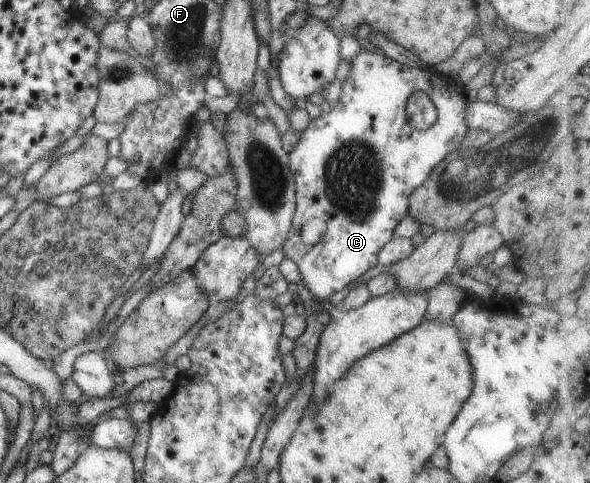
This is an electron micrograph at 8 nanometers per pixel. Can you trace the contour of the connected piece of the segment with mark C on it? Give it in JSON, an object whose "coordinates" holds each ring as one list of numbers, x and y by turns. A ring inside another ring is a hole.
{"coordinates":[[360,48,359,52,349,59,349,70,346,78,340,85,340,100,330,104,330,111,327,113,320,113,318,116,308,122,308,126,301,132,297,144,293,150,288,154,288,166,293,174,293,181,295,186,295,207,292,213,290,226,288,227,286,238,283,242,283,256,288,258,296,264,298,272,301,276,301,282,316,300,328,300,328,297,335,291,344,291,351,280,356,280,358,276,364,274,366,270,372,268,377,264,378,251,384,246,385,242,391,239,394,227,400,222,401,218,407,216,407,202,410,193,424,182,428,173,432,170,435,164,438,164,446,154,456,150,460,147,460,141,464,138,464,133,467,130,465,123,465,108,468,102,465,100,465,88,455,78,450,75,440,75,434,73,430,67,425,69,409,68,406,65,401,65,397,61,391,60,383,55,381,50,368,51],[414,91,422,91,428,95,428,98,435,103,437,108,437,117,432,126,423,131,413,129,406,120,404,107,405,98],[310,218,318,218,326,224,326,231,323,238,315,245,306,245,300,240,300,226]]}

